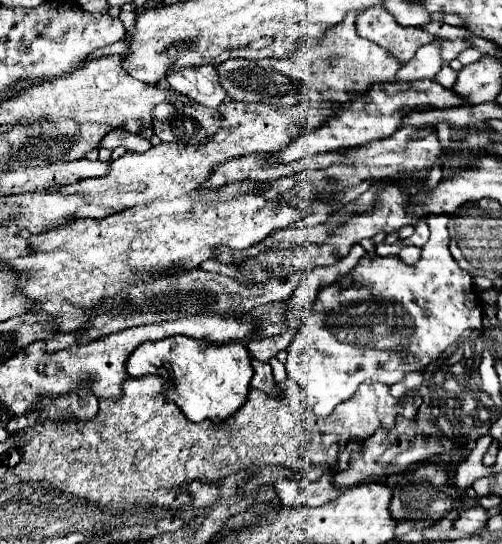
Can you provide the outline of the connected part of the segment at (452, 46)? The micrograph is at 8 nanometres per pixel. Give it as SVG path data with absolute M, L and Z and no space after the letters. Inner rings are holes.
M456 40L456 42L444 42L444 44L442 44L442 56L444 56L446 62L450 62L450 60L454 60L464 48L468 48L468 44L464 44L462 40Z

